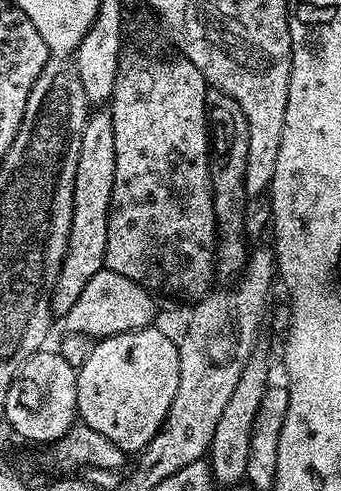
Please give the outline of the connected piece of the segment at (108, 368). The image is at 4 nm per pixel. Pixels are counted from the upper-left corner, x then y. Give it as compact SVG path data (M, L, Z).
M156 326L145 327L141 331L119 333L94 342L91 357L87 357L85 364L77 371L77 413L80 422L87 424L91 429L95 429L95 433L103 433L103 437L107 437L107 441L115 441L115 445L119 445L119 449L123 449L126 453L144 452L145 446L157 436L161 426L164 425L167 413L171 409L171 401L175 401L175 389L179 389L179 361L181 358L177 352L177 343L174 340L169 340L163 332L157 330Z

